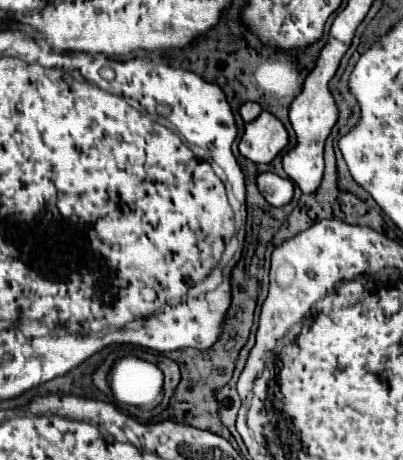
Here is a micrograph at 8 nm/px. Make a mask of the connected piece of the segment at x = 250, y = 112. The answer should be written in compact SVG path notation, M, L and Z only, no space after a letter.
M243 103L243 105L241 105L241 109L239 109L239 113L241 113L241 117L243 117L243 121L245 121L245 123L249 123L249 121L257 119L261 111L263 111L263 109L261 109L261 105L259 105L259 103Z

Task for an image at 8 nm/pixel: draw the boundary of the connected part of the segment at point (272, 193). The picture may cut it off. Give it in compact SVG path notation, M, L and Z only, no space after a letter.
M261 173L257 177L259 191L273 207L285 207L293 199L293 183L275 173Z

